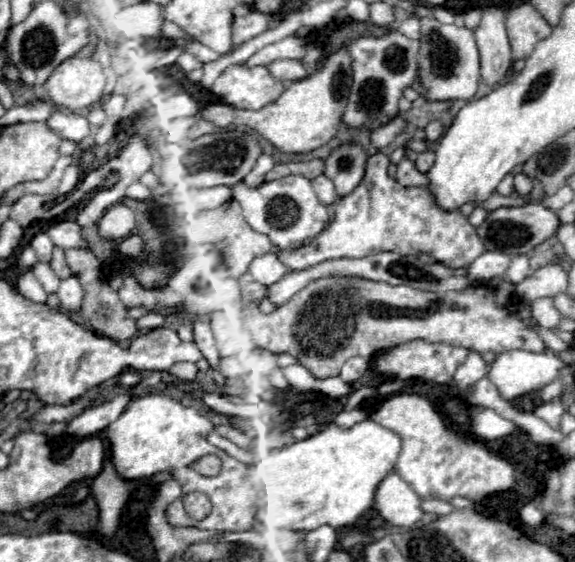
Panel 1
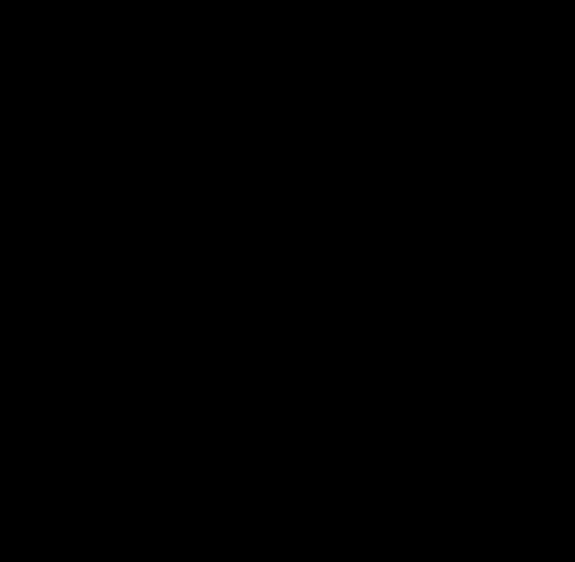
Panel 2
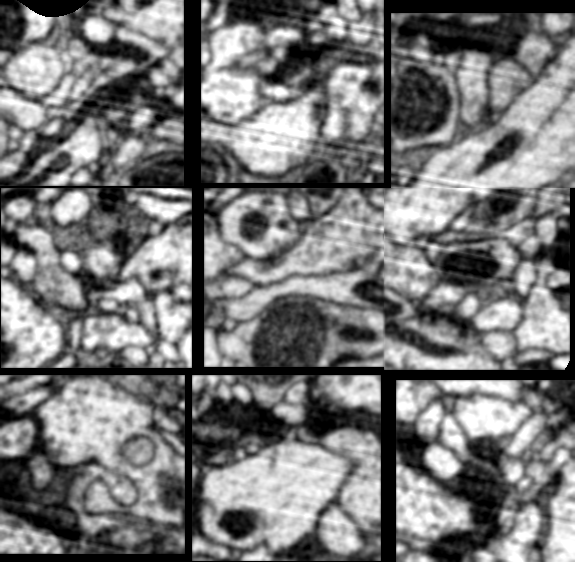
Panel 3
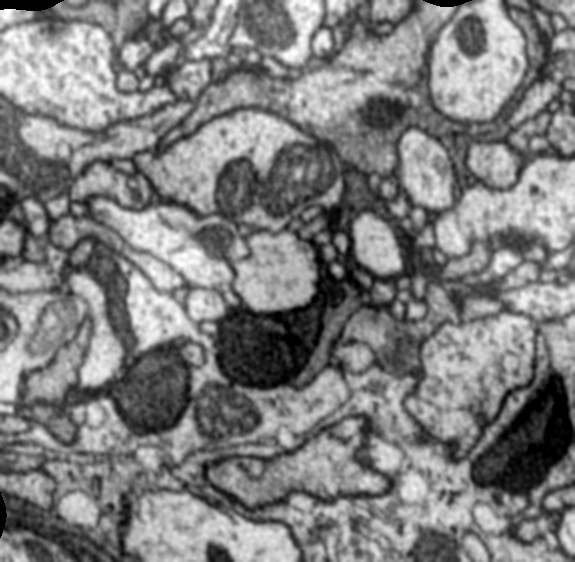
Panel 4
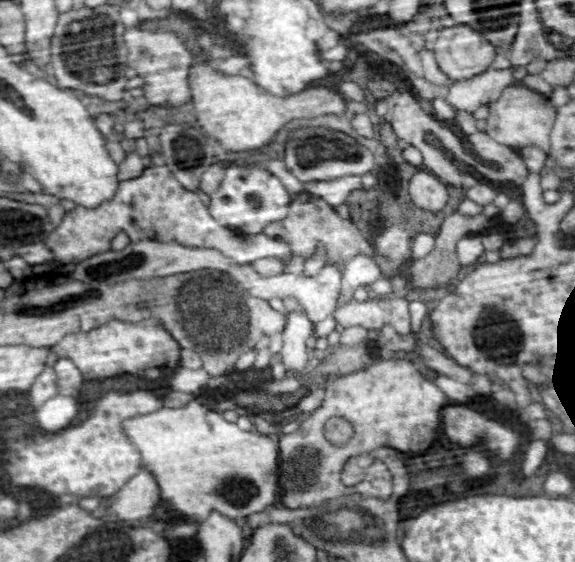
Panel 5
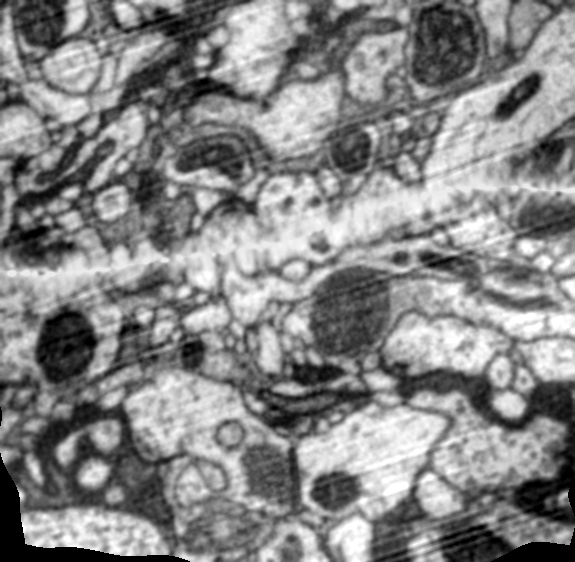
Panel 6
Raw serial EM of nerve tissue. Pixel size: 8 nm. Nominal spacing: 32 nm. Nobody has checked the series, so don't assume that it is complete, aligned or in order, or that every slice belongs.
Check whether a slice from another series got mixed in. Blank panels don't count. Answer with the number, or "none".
4

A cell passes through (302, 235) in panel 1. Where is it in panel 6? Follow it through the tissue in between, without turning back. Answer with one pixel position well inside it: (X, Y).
(294, 203)

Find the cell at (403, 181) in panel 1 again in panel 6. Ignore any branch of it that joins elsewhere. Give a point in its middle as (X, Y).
(409, 170)

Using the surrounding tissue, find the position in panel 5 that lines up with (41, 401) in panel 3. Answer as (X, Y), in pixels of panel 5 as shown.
(438, 387)

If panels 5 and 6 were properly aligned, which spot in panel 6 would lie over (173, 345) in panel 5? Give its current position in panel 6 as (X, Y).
(391, 343)

